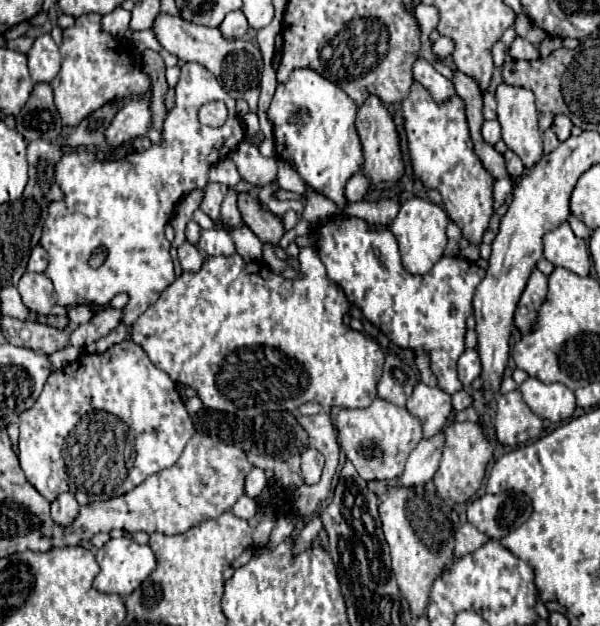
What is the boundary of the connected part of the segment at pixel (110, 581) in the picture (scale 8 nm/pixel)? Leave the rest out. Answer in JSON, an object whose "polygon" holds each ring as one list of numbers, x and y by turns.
{"polygon":[[111,538,103,548,97,550,97,562,101,566,99,576,95,578,93,586,99,592,107,592,107,594,119,594,119,596,127,596,131,594,157,566,155,554,147,544,137,544,131,538]]}

